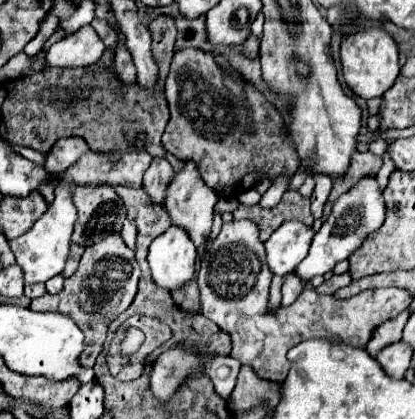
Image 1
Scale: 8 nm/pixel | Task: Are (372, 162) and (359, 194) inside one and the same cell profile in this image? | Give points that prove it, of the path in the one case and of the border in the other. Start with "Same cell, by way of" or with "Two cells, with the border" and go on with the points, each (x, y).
Two cells, with the border (323, 223), (330, 218), (332, 207), (338, 197), (347, 193), (360, 181), (375, 176)

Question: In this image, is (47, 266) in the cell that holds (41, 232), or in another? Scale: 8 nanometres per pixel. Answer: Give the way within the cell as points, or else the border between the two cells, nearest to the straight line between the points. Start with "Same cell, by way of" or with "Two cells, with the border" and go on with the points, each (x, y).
Same cell, by way of (47, 249)

